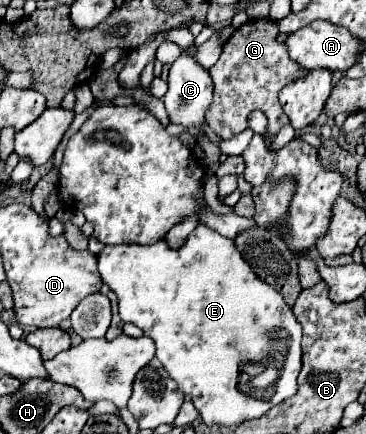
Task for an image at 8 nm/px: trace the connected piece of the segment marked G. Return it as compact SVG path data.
M252 18L232 32L218 62L210 68L214 80L214 100L210 104L210 110L206 112L206 122L220 138L228 140L240 134L242 130L246 130L248 114L252 110L262 110L268 118L264 142L268 150L274 150L268 138L274 138L276 132L288 124L288 118L278 102L278 94L282 86L306 76L306 70L286 54L286 44L276 42L278 34L280 30L275 20Z

